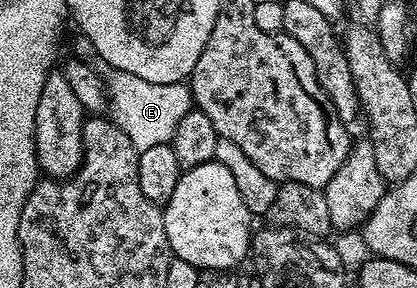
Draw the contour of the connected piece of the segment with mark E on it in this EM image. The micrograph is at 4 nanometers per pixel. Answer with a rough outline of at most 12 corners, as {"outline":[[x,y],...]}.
{"outline":[[103,75],[110,121],[142,151],[194,109],[184,82]]}

